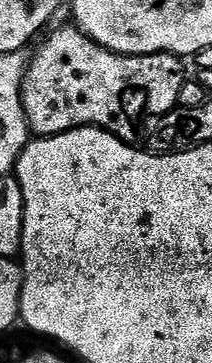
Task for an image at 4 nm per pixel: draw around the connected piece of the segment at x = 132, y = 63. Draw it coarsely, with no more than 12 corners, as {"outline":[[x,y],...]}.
{"outline":[[79,27],[43,38],[20,98],[37,138],[129,143],[180,104],[175,53],[127,57]]}

